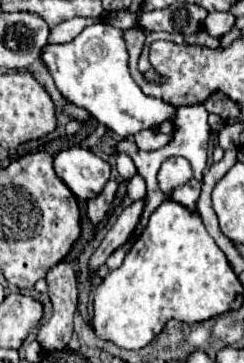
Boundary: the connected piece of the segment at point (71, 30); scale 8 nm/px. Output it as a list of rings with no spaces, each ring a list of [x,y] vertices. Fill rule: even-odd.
[[[74,17],[74,19],[62,21],[60,25],[56,25],[56,27],[50,31],[48,43],[68,43],[68,41],[72,41],[84,27],[88,27],[88,25],[94,23],[94,21],[98,21],[98,19],[92,19],[92,17]]]

